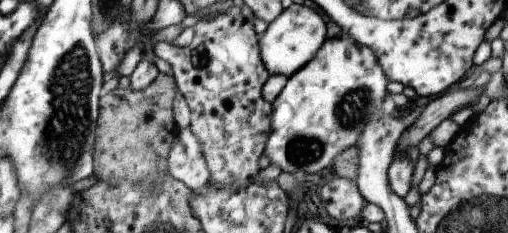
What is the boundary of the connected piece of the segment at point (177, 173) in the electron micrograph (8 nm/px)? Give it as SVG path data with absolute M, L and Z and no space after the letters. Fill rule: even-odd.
M178 128L178 134L168 152L168 172L191 190L206 186L211 178L198 138L190 128Z

